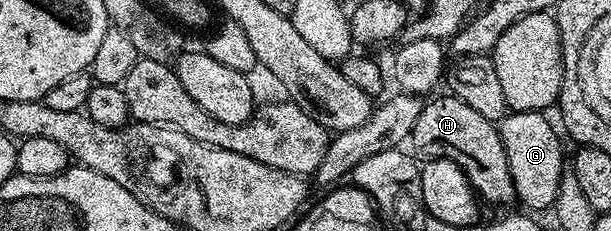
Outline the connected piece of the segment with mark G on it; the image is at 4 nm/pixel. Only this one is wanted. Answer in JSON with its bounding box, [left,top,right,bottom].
[500,112,564,210]

